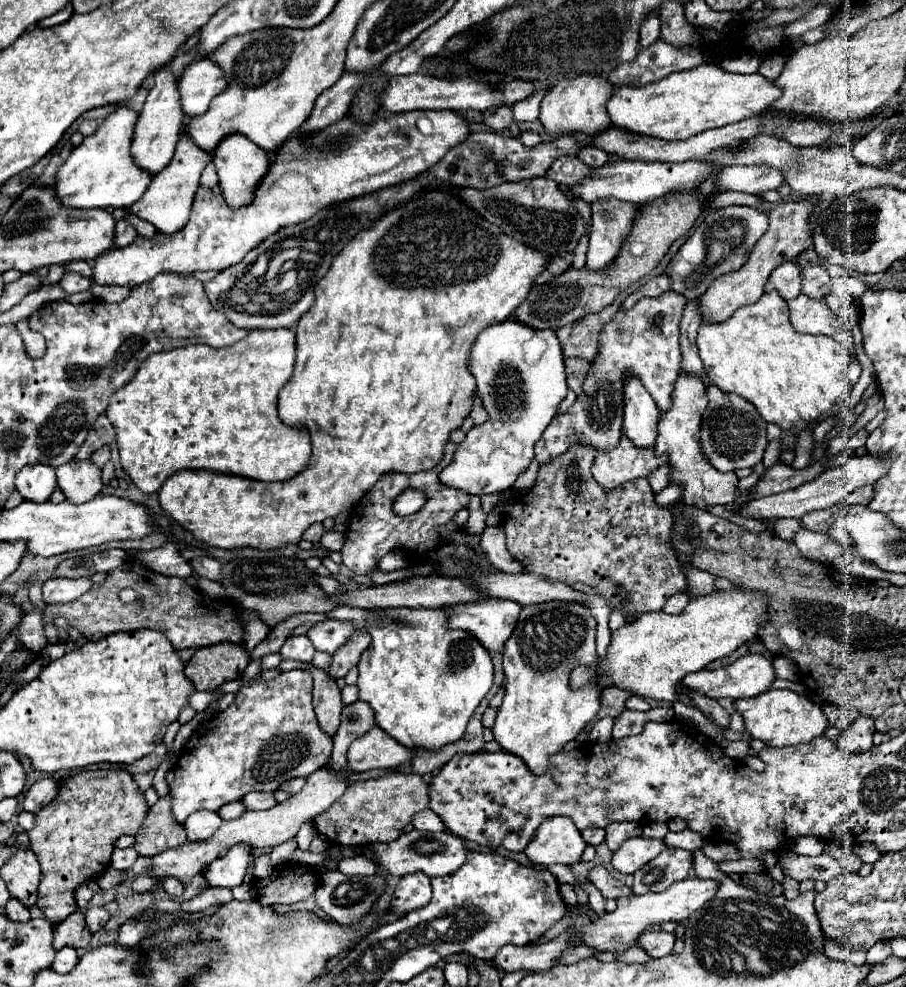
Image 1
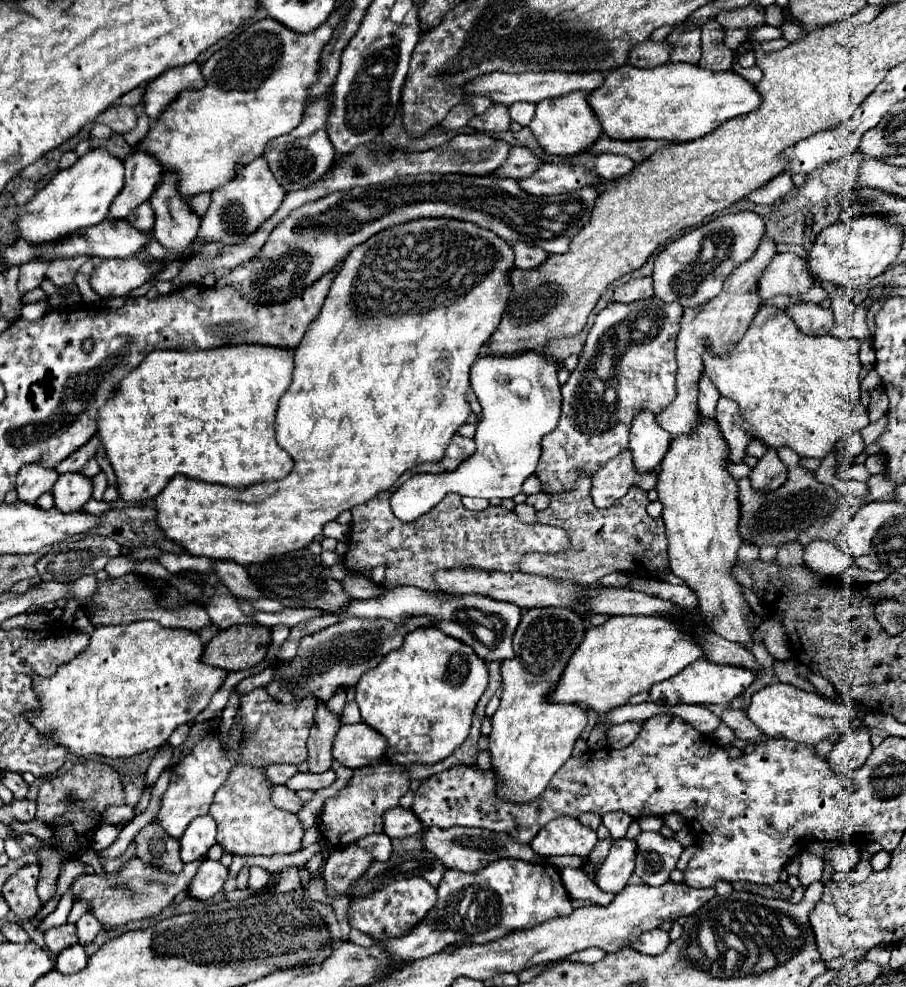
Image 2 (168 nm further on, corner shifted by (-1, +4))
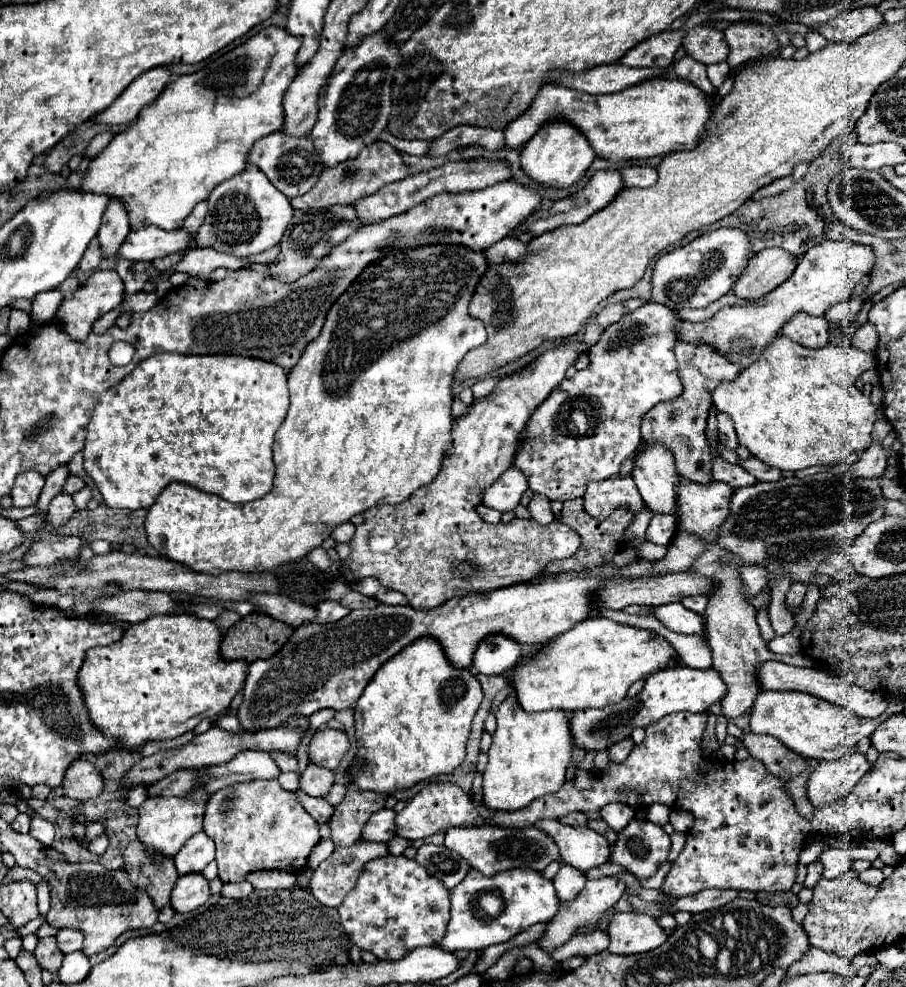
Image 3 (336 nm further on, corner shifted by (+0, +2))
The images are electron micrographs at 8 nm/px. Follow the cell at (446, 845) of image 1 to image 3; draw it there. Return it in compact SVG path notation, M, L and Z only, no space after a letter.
M470 826L470 828L450 828L446 830L444 846L456 854L460 854L464 860L470 862L472 868L480 870L484 876L494 876L500 870L508 868L532 868L532 870L544 870L550 862L560 860L558 848L554 846L554 840L546 834L542 834L538 828L498 828L498 826Z

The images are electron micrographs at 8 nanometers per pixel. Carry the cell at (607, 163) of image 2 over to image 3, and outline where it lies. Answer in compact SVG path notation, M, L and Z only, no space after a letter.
M632 164L632 166L626 166L620 170L622 174L622 180L626 186L640 186L640 188L646 188L646 186L652 186L658 178L656 170L650 168L650 166L638 166L638 164Z

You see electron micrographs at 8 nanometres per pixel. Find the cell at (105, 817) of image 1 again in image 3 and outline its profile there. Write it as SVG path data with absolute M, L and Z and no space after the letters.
M82 758L74 760L64 776L62 794L70 798L96 798L104 790L104 778L98 768Z

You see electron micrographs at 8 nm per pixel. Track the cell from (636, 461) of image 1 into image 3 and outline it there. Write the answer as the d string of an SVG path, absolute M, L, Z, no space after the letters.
M612 476L600 482L588 482L584 508L590 516L602 520L618 506L628 506L632 512L638 512L644 506L642 496L638 494L638 488L630 476Z

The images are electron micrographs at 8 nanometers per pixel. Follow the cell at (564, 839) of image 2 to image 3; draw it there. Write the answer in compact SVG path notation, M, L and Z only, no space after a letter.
M542 820L536 824L536 828L554 838L560 858L578 870L590 870L608 862L610 858L610 844L606 838L588 826L580 828L562 824L558 820Z

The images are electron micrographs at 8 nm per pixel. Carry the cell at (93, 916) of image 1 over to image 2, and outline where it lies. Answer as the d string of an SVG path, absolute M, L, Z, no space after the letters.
M83 914L79 920L77 920L77 938L79 938L79 944L81 946L87 946L89 942L93 942L93 938L97 936L99 932L99 924L93 920L91 914Z

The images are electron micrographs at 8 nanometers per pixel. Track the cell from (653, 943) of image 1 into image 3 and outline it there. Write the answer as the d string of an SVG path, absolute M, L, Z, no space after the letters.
M614 912L610 918L610 952L644 954L666 942L666 932L656 918L640 912Z

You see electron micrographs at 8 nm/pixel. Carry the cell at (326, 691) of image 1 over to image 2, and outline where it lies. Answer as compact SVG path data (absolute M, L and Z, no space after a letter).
M317 704L315 712L315 724L311 728L311 734L307 738L307 750L309 750L309 772L327 772L331 768L333 756L333 736L339 728L339 716L331 714L325 704Z

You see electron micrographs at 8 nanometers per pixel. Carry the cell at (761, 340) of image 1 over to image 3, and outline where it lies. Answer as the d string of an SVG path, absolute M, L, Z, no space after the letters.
M778 334L778 336L762 350L762 354L760 354L760 358L758 358L756 362L752 362L748 368L744 368L734 380L728 380L728 382L724 380L724 382L718 384L718 388L712 392L712 402L714 402L714 406L718 408L718 412L726 412L726 414L732 416L734 426L736 426L736 434L738 434L738 442L740 442L742 446L746 446L746 448L752 452L752 456L760 458L762 462L766 462L766 464L770 464L770 466L774 466L774 468L796 472L796 470L802 470L802 468L808 468L808 466L816 466L816 464L852 462L852 454L862 452L864 448L870 446L870 442L872 442L872 438L870 438L872 426L874 426L874 422L878 420L878 408L876 408L854 384L856 384L858 376L860 376L864 370L876 368L876 364L878 364L878 360L876 360L876 354L874 354L874 352L862 352L862 350L856 350L856 348L852 348L852 346L842 348L842 346L832 346L832 344L824 346L824 348L818 348L818 350L810 350L810 348L800 346L800 344L794 342L792 338L786 338L786 336Z

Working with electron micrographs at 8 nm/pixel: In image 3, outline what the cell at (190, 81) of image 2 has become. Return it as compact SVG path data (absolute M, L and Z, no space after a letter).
M162 66L144 72L124 90L124 94L120 94L120 98L116 98L112 106L108 106L94 120L110 124L110 126L112 124L124 124L124 126L132 124L138 118L140 110L152 104L162 94L162 90L168 86L170 80L172 80L170 70Z

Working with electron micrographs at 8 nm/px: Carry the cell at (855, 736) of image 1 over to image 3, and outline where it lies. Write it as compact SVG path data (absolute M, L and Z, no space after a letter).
M852 752L838 760L822 760L808 778L806 794L814 806L848 796L868 770L870 762L860 752Z

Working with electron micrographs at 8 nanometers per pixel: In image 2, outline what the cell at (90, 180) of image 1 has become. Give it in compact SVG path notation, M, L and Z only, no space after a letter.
M103 148L87 152L71 168L59 170L57 176L53 176L53 180L23 206L23 212L19 212L17 218L19 238L39 246L63 240L103 222L123 184L123 162L119 158L113 158Z

